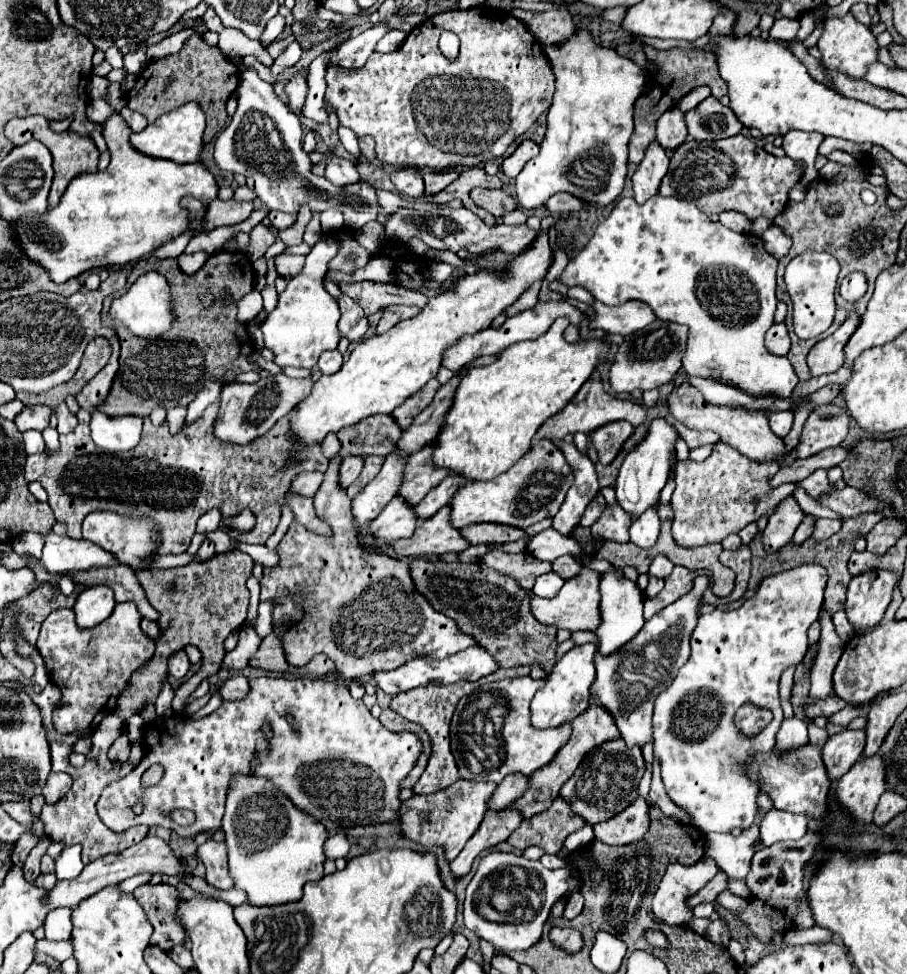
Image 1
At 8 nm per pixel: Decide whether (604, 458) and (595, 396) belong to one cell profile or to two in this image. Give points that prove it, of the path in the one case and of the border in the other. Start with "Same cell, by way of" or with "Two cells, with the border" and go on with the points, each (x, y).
Two cells, with the border (588, 435), (588, 433), (593, 433), (593, 430), (616, 421), (627, 421), (635, 427)

